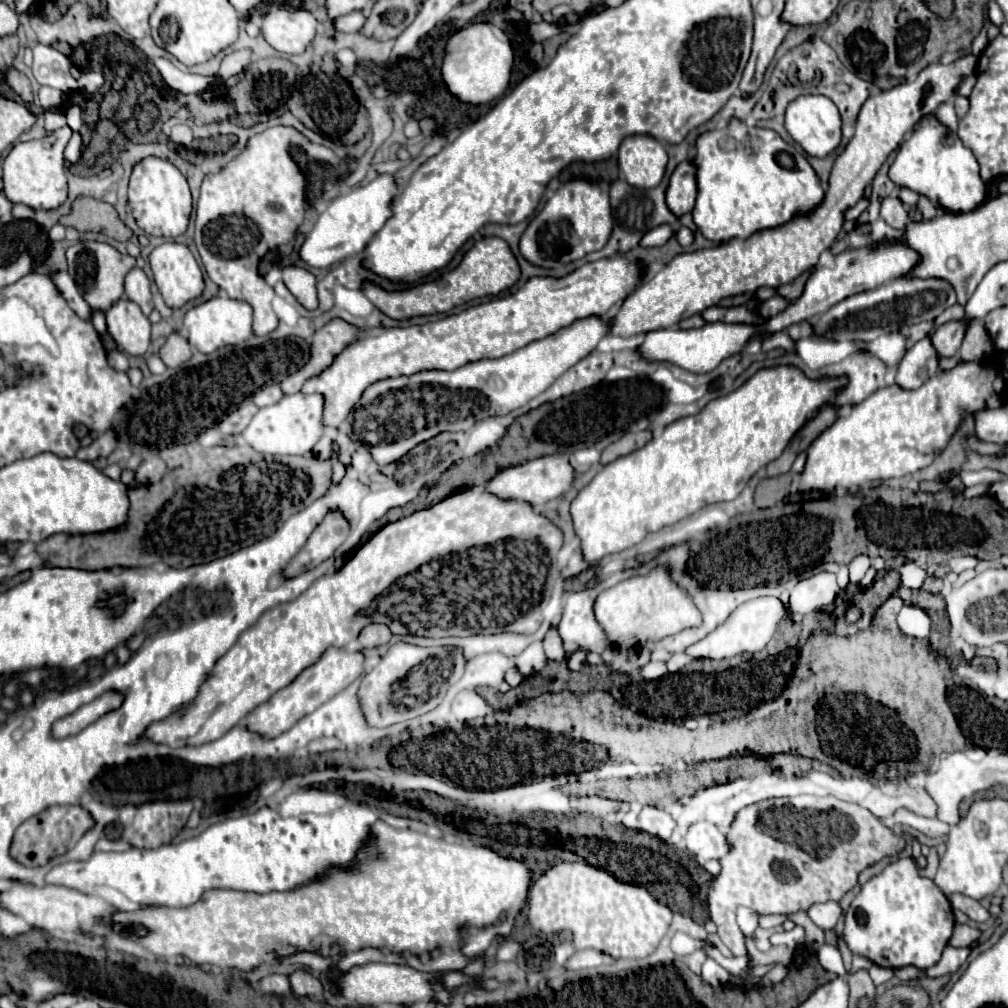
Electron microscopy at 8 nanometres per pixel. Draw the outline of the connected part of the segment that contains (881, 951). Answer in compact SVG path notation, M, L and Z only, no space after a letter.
M897 858L897 862L887 864L879 874L869 878L859 894L853 898L849 910L845 912L843 940L853 954L865 956L871 962L885 968L901 968L901 966L917 966L929 968L939 962L943 948L947 946L953 932L953 910L945 894L935 886L933 880L919 876L917 864L913 858Z

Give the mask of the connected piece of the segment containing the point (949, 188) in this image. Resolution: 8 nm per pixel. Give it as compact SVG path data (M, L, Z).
M933 114L923 116L903 138L889 168L889 178L893 184L927 196L931 202L941 204L949 212L971 212L985 200L985 184L979 176L973 152L969 152L959 136L941 124Z

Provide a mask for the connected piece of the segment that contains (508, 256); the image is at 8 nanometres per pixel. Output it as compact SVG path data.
M485 236L473 244L473 248L463 256L461 264L453 270L441 276L441 280L431 280L425 284L417 284L407 290L395 290L387 292L375 282L363 282L363 294L389 318L403 320L411 316L423 316L423 314L439 314L447 312L453 306L459 306L467 300L481 298L481 296L495 296L507 288L511 288L519 280L519 264L511 252L511 248L505 244L505 240L495 236Z

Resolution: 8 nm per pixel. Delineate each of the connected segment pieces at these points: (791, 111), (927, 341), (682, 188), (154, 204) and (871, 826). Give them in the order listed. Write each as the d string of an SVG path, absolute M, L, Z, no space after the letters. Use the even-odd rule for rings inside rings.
M799 96L795 98L785 112L785 128L791 134L791 138L801 144L801 148L809 156L825 158L829 152L833 152L841 144L841 116L837 106L827 96Z
M939 318L939 324L933 322L933 330L919 342L915 342L903 356L901 364L899 364L899 372L895 382L905 388L905 390L913 390L919 388L925 380L929 380L929 376L933 376L939 370L939 356L937 350L931 344L931 336L935 334L935 330L955 318Z
M689 160L681 162L671 178L669 178L669 188L667 188L667 206L675 216L683 216L693 210L695 196L697 196L697 182L693 180L693 164Z
M147 156L133 166L129 178L129 208L137 226L143 228L145 234L175 238L183 234L189 224L189 214L193 208L189 184L177 166L173 166L163 158Z
M797 796L797 798L771 798L761 800L751 806L745 806L737 812L729 832L727 832L729 852L719 860L721 872L711 880L709 886L709 912L711 920L717 926L717 934L723 944L735 954L745 956L745 936L735 922L735 908L747 906L757 914L793 914L799 910L807 910L811 904L839 900L847 890L851 890L857 882L857 874L879 862L885 856L893 856L903 850L905 842L893 834L879 818L875 818L869 810L841 802L833 798L833 802L821 800L817 796Z

